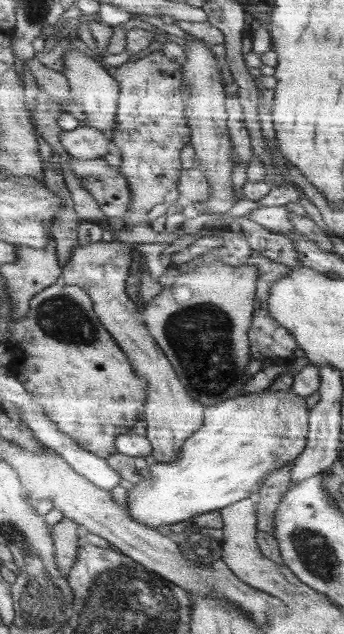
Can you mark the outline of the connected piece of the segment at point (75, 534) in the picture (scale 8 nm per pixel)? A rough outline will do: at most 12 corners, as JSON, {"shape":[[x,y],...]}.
{"shape":[[67,518],[53,527],[59,570],[70,578],[85,530]]}

